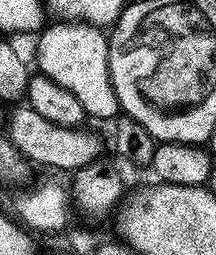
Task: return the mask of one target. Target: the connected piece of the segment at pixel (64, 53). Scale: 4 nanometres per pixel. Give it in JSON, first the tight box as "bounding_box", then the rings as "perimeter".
{"bounding_box":[39,20,121,119],"perimeter":[[[56,20],[39,31],[39,73],[50,76],[56,84],[62,84],[66,92],[74,92],[85,115],[91,118],[115,119],[121,113],[120,101],[112,87],[108,71],[109,35],[99,26],[79,20]]]}

